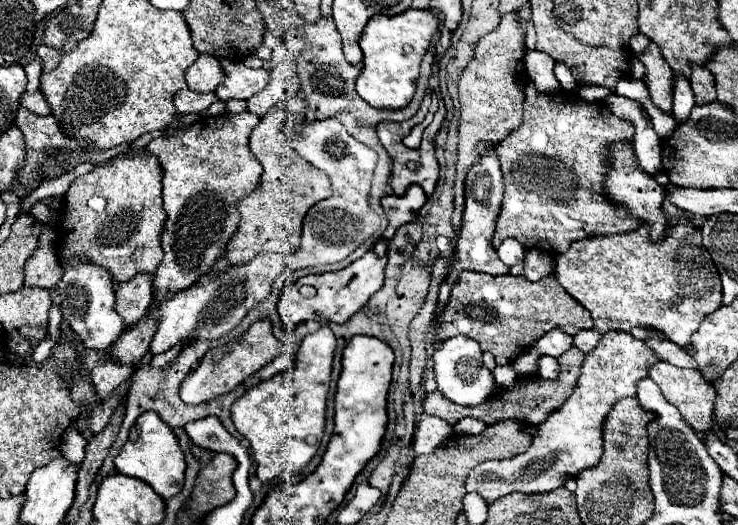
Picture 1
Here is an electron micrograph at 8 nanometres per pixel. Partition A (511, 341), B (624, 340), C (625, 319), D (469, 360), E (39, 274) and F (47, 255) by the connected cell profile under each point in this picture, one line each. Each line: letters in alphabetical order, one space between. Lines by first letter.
A
B
C
D
E F

